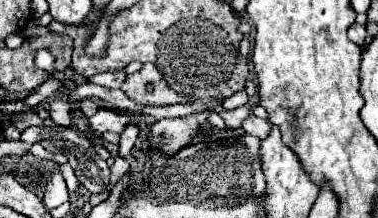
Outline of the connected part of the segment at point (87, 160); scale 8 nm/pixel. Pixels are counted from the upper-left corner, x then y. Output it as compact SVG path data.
M53 124L29 126L27 130L21 132L21 140L29 142L29 144L41 142L49 152L69 156L69 164L71 164L71 168L75 170L75 176L79 178L79 184L81 184L83 188L87 188L91 194L101 194L101 192L111 184L111 180L109 180L111 170L109 170L107 162L105 162L103 158L99 158L99 154L95 152L93 144L89 142L89 138L83 136L83 134L79 134L75 128L59 128L59 126L53 126Z

